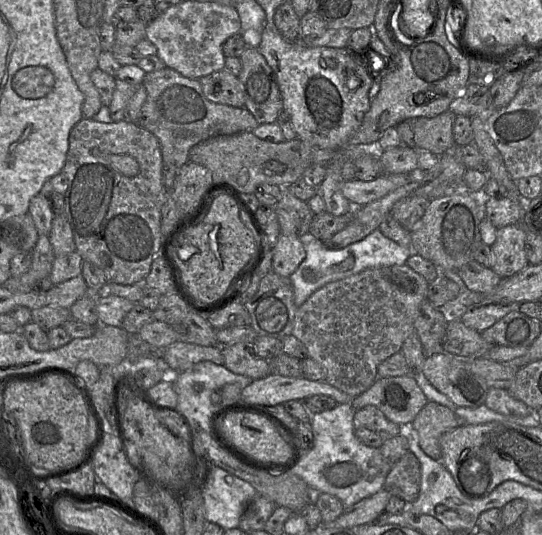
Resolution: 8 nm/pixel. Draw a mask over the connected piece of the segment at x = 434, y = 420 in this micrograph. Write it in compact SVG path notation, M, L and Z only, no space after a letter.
M428 401L412 421L411 426L418 433L421 449L432 459L440 460L441 436L462 424L463 421L454 411L439 403Z

